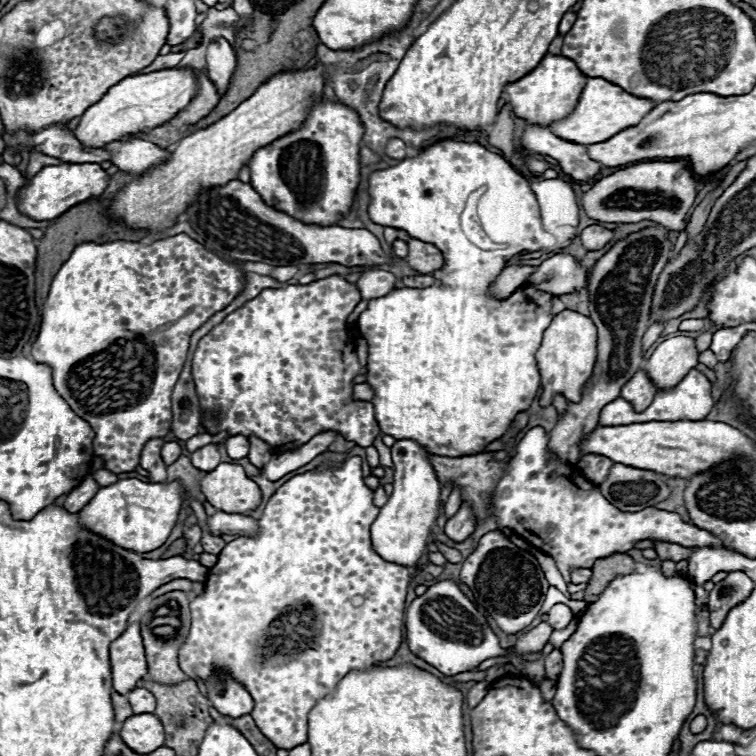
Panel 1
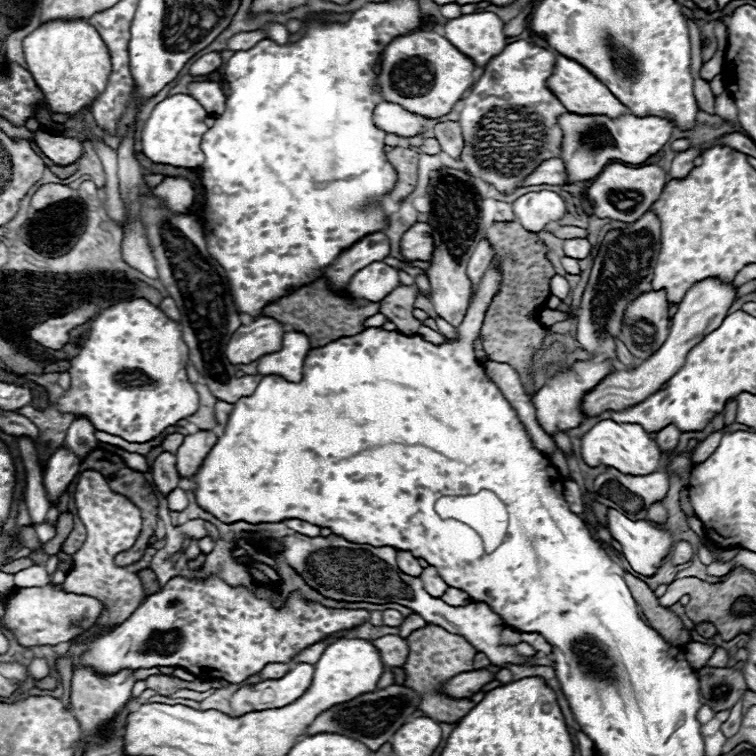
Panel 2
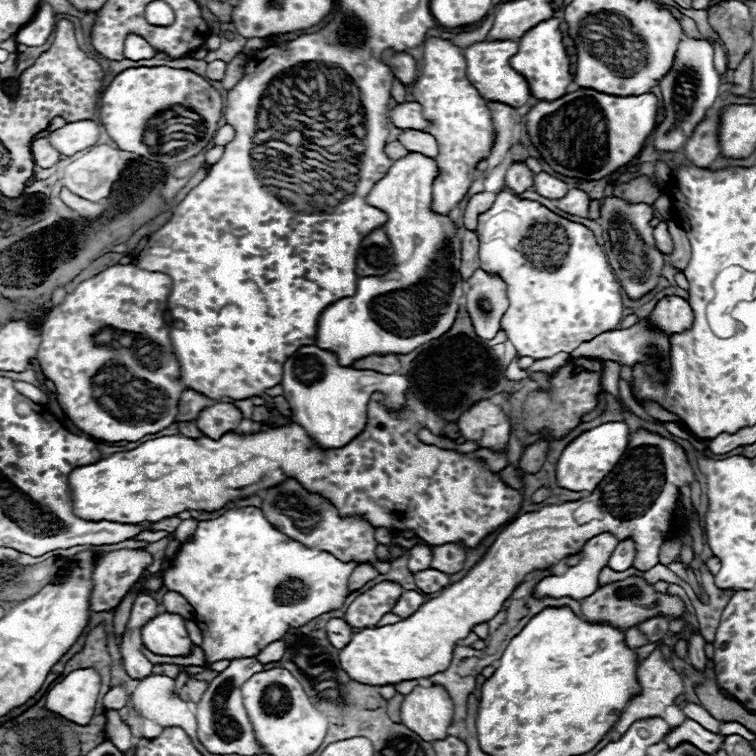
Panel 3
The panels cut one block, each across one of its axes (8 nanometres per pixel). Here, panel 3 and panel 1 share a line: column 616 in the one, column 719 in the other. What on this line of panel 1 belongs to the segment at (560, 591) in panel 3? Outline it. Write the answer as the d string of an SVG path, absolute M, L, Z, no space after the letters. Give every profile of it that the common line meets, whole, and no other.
M542 426L530 428L524 438L516 446L516 454L510 458L504 476L498 480L496 490L492 494L492 516L496 518L498 528L510 528L528 544L536 546L550 558L554 558L562 578L570 584L570 572L576 568L592 568L598 558L608 558L612 554L628 554L642 540L660 540L660 542L676 542L686 548L690 546L722 546L720 538L700 530L694 524L682 522L676 512L666 512L658 508L646 508L642 512L622 512L612 506L600 492L596 484L592 484L576 466L560 462L548 450L548 432Z

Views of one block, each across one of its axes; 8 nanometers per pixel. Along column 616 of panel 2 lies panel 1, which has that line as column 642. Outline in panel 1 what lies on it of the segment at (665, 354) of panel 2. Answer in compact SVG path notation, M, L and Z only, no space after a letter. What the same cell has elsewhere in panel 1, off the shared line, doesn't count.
M638 370L628 382L626 382L626 386L622 388L622 398L624 400L628 400L628 402L632 402L632 406L636 406L636 410L646 410L650 404L652 404L652 400L654 400L654 396L656 396L656 386L652 384L652 380L650 380L650 376L644 372L644 370Z

